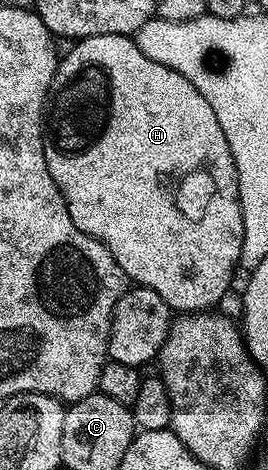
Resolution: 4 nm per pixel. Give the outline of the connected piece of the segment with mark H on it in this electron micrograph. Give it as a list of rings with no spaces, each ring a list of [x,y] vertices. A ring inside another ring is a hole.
[[[93,35],[92,37],[80,37],[74,42],[75,45],[67,54],[59,57],[59,66],[69,71],[79,69],[79,65],[88,65],[91,61],[99,61],[99,65],[107,68],[107,73],[111,73],[111,81],[115,81],[115,117],[111,117],[111,129],[107,129],[107,137],[87,153],[87,157],[55,157],[55,153],[50,153],[47,157],[49,175],[58,183],[61,195],[69,207],[69,219],[77,223],[85,235],[100,241],[105,248],[115,256],[115,261],[121,267],[128,282],[136,286],[152,289],[161,295],[161,299],[166,303],[168,309],[176,314],[201,313],[211,311],[215,305],[227,293],[227,288],[231,285],[231,276],[235,269],[240,268],[239,256],[241,255],[241,243],[243,242],[243,216],[241,215],[241,203],[239,202],[239,176],[233,155],[229,151],[229,143],[225,139],[225,131],[221,131],[221,123],[217,123],[217,115],[213,115],[213,107],[205,103],[205,95],[185,79],[177,71],[165,67],[161,63],[153,63],[141,47],[137,47],[134,36],[125,35]]]

